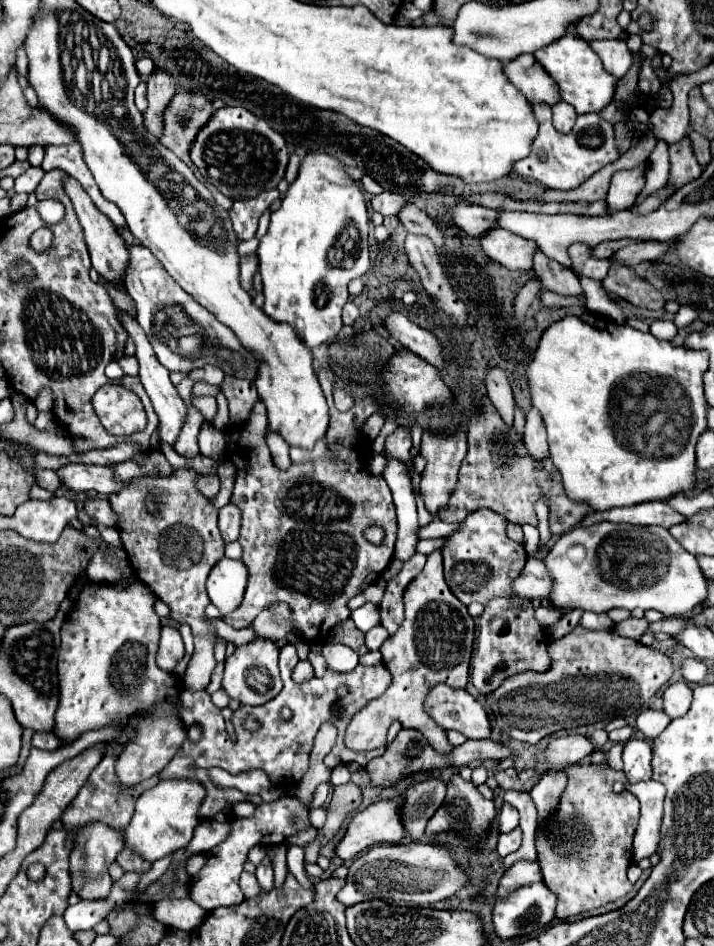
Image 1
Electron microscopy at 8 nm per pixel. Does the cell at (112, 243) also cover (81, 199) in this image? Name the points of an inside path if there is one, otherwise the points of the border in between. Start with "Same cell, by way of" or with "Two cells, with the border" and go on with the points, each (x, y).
Same cell, by way of (92, 214)

